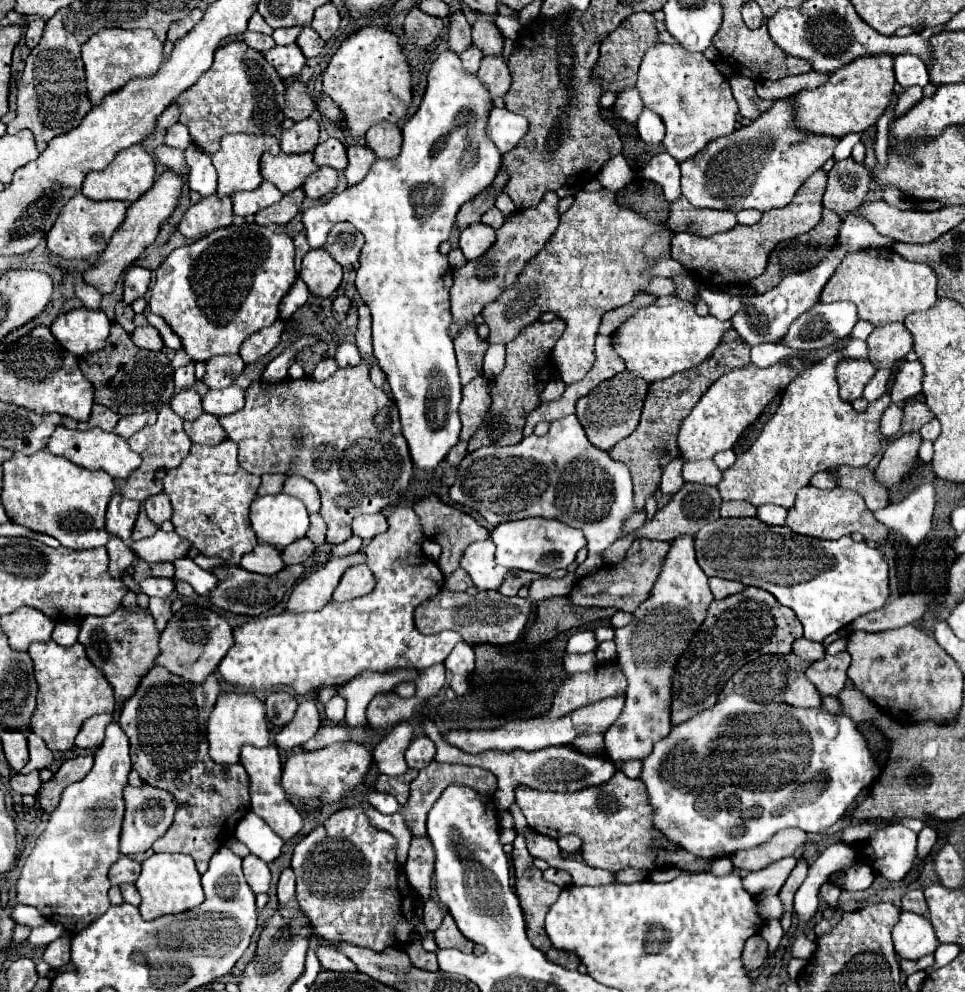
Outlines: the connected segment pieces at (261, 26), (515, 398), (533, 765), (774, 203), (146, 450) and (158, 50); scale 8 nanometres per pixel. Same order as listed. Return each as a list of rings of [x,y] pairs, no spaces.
[[[258,12],[252,14],[252,18],[250,18],[250,22],[248,22],[248,30],[262,32],[262,34],[272,34],[272,32],[274,32],[274,30],[264,22],[264,18],[262,18]]]
[[[554,318],[550,322],[534,322],[526,326],[508,346],[506,346],[506,366],[504,370],[492,378],[490,382],[490,396],[492,396],[492,406],[484,416],[484,422],[480,424],[476,436],[472,442],[468,442],[468,452],[480,448],[480,446],[510,446],[518,444],[522,440],[522,428],[524,428],[524,418],[528,412],[538,408],[540,394],[544,392],[546,384],[554,378],[554,364],[552,364],[552,348],[556,340],[564,332],[564,320]]]
[[[424,720],[422,726],[424,726],[426,736],[432,738],[432,742],[436,744],[438,752],[436,752],[434,758],[438,762],[480,766],[480,768],[486,768],[486,770],[496,774],[496,778],[498,778],[496,808],[498,810],[508,810],[508,806],[514,802],[514,788],[520,786],[520,784],[526,784],[526,786],[536,788],[536,790],[576,792],[576,790],[582,790],[582,788],[600,786],[600,784],[608,782],[616,772],[616,764],[608,756],[586,756],[586,754],[576,752],[570,746],[550,746],[550,748],[542,748],[542,750],[536,750],[536,752],[520,752],[520,750],[498,752],[498,750],[488,750],[488,752],[480,752],[480,754],[468,754],[468,752],[448,744],[444,740],[444,736],[438,732],[434,722]]]
[[[776,100],[770,110],[766,110],[760,118],[756,118],[752,124],[738,128],[734,134],[724,136],[722,140],[712,140],[704,150],[700,150],[696,156],[688,158],[680,164],[682,168],[682,196],[690,200],[696,208],[716,208],[716,210],[728,210],[728,208],[756,208],[760,212],[766,212],[770,208],[782,208],[786,206],[796,190],[802,186],[802,182],[822,168],[822,164],[832,158],[834,146],[838,140],[828,136],[814,136],[796,132],[792,128],[792,110],[786,100]]]
[[[164,406],[158,412],[156,424],[138,430],[132,438],[128,438],[128,444],[134,452],[142,456],[142,466],[136,472],[132,472],[124,482],[120,482],[120,494],[132,500],[140,500],[140,502],[144,502],[148,496],[162,492],[162,478],[166,476],[168,470],[176,468],[182,462],[182,458],[190,452],[190,446],[192,446],[190,438],[182,430],[182,418],[174,414],[168,406]]]
[[[120,28],[100,30],[82,46],[82,62],[86,68],[90,102],[96,106],[104,100],[104,96],[120,90],[132,78],[154,74],[160,68],[162,60],[164,60],[164,46],[160,44],[160,40],[152,30],[120,30]]]

